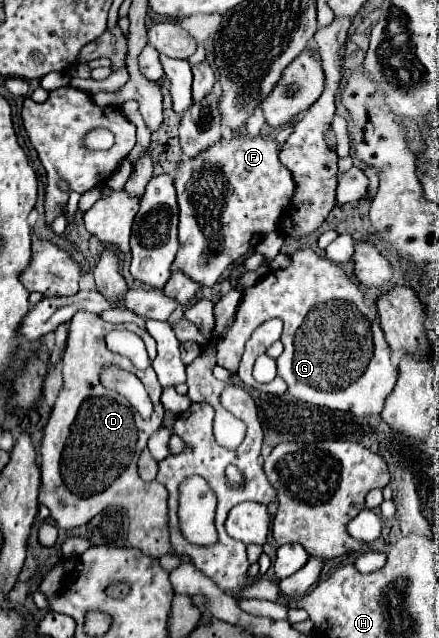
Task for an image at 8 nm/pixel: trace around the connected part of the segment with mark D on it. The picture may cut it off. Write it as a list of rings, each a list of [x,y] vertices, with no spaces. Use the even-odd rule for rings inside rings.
[[[79,311],[71,319],[67,349],[63,355],[63,389],[53,405],[43,437],[39,501],[51,509],[53,521],[63,529],[87,525],[103,509],[129,503],[129,545],[141,549],[145,555],[161,557],[165,553],[173,553],[167,533],[167,489],[163,489],[157,481],[143,481],[137,473],[137,459],[147,447],[147,439],[163,423],[163,389],[155,379],[153,367],[137,371],[127,357],[115,355],[107,349],[105,335],[113,329],[129,329],[137,333],[147,347],[149,359],[155,359],[155,339],[137,325],[111,325],[87,311]],[[107,363],[117,363],[141,379],[153,401],[153,415],[149,419],[143,419],[125,397],[99,383],[99,369]],[[85,403],[87,421],[83,421],[81,415]]]

